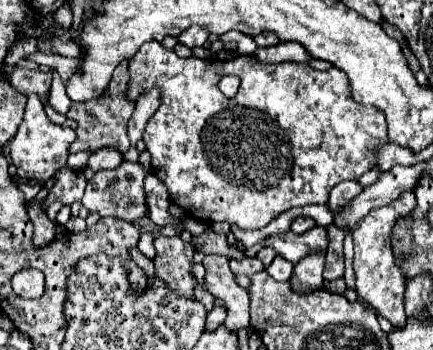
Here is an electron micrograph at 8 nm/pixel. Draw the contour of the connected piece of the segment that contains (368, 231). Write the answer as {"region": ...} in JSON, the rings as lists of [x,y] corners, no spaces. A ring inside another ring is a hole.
{"region":[[[403,193],[399,199],[395,199],[391,205],[385,205],[381,209],[371,209],[359,225],[351,231],[353,245],[355,245],[355,257],[353,257],[353,271],[355,271],[355,289],[359,297],[369,303],[379,315],[383,315],[393,327],[403,327],[407,317],[403,311],[403,291],[405,291],[405,277],[395,265],[395,255],[391,249],[391,231],[399,217],[405,217],[409,211],[415,209],[415,195]]]}

